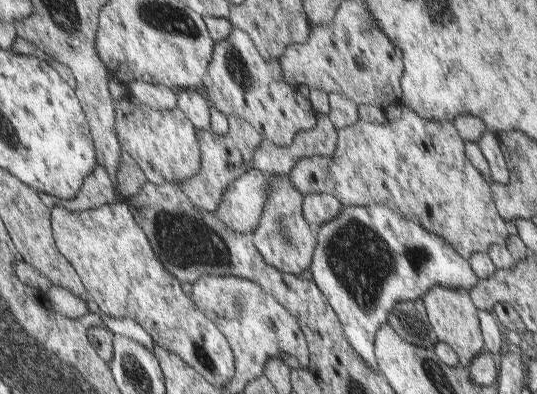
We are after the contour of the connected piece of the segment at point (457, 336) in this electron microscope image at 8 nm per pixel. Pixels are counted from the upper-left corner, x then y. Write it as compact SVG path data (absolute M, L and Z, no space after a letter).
M435 286L422 299L424 308L436 338L445 342L457 356L459 366L465 370L471 368L472 362L481 354L486 354L483 330L479 322L480 308L473 303L470 291L459 291Z

